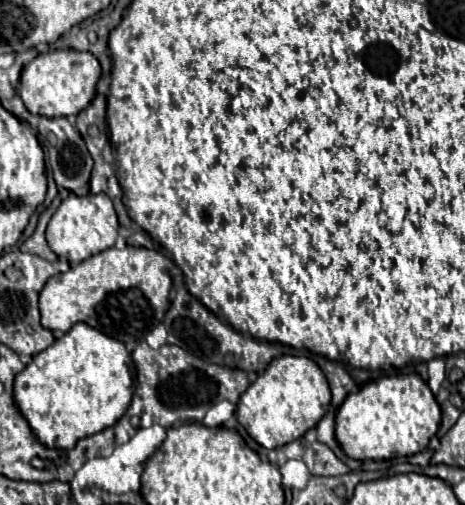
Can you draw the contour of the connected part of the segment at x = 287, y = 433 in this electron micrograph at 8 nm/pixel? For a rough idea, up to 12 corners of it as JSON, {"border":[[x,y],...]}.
{"border":[[284,355],[242,393],[238,423],[266,449],[326,415],[330,387]]}

